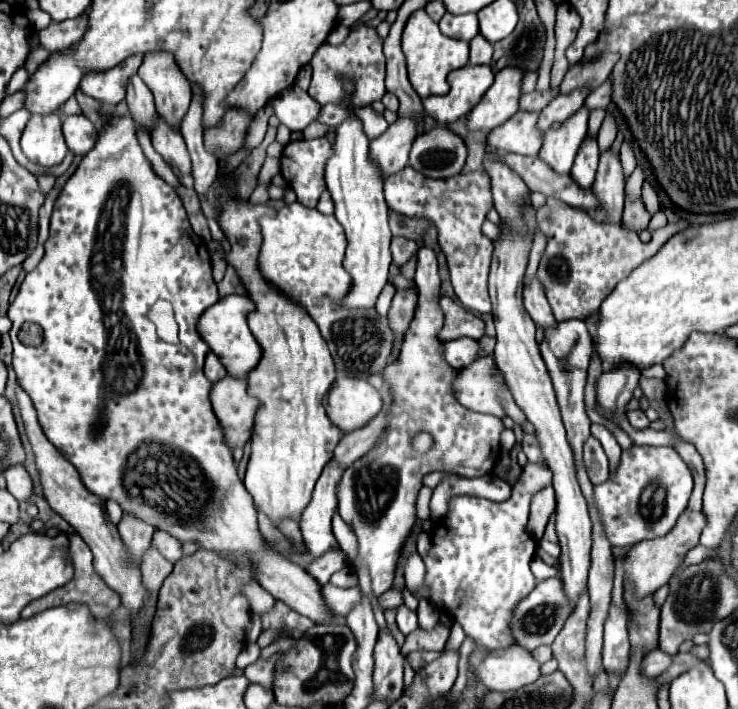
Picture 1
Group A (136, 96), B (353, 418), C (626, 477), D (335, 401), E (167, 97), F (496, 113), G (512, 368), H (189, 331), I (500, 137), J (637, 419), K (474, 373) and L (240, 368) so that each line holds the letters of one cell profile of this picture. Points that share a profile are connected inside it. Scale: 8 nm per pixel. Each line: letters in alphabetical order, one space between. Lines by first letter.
A
B D
C
E
F
G
H
I
J
K
L

